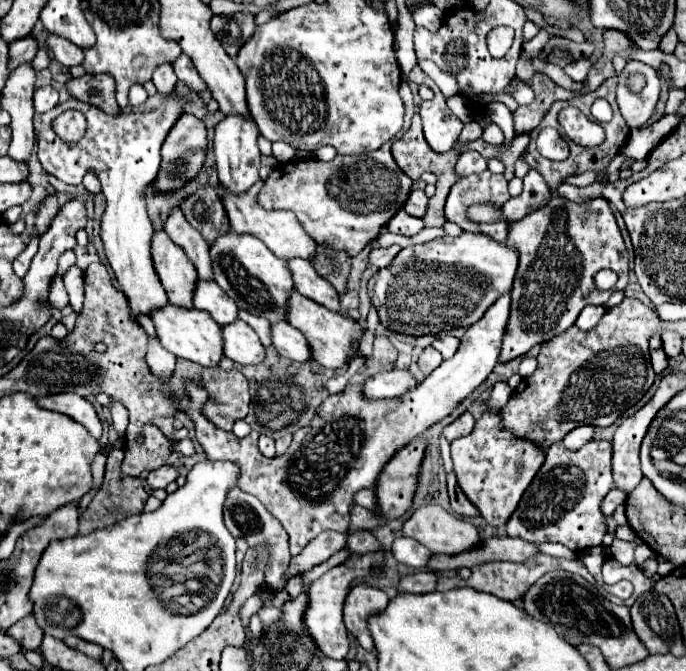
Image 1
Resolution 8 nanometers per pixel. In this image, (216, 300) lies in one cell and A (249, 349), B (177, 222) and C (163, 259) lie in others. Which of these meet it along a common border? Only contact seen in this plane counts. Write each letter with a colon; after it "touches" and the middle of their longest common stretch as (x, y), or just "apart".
A: touches (231, 323)
B: touches (206, 280)
C: touches (193, 294)

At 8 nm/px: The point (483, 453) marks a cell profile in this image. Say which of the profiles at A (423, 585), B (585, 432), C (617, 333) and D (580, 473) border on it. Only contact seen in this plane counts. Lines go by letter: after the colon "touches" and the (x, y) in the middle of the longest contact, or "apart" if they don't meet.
A: apart
B: apart
C: touches (516, 434)
D: touches (526, 488)

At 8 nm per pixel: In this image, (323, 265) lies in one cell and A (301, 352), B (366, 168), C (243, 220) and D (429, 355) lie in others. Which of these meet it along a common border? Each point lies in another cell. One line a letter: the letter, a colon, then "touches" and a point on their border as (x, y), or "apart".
A: apart
B: touches (335, 249)
C: touches (315, 253)
D: apart

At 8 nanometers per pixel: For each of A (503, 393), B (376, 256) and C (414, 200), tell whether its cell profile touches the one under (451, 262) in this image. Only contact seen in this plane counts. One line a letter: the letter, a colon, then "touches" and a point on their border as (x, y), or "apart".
A: apart
B: touches (391, 261)
C: apart

